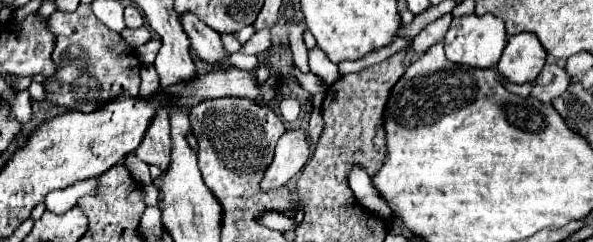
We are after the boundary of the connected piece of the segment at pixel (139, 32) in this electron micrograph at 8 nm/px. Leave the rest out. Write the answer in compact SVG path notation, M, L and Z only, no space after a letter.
M141 26L141 28L137 28L137 30L125 28L125 30L121 32L121 36L123 36L123 40L125 40L129 46L141 46L141 44L145 44L145 42L151 38L151 32L149 32L145 26Z

